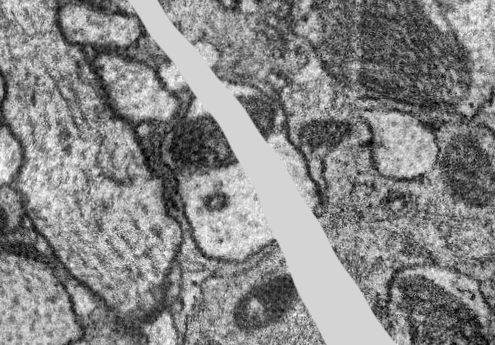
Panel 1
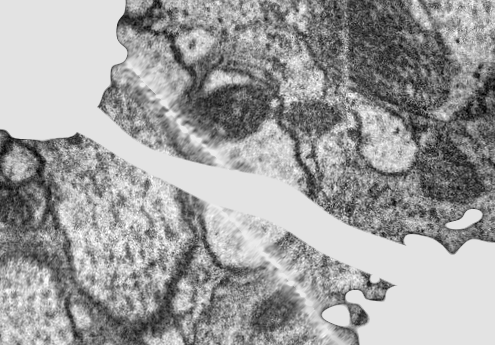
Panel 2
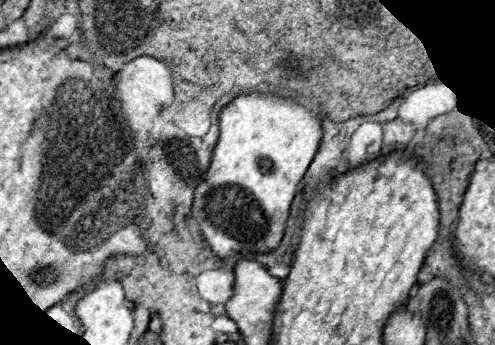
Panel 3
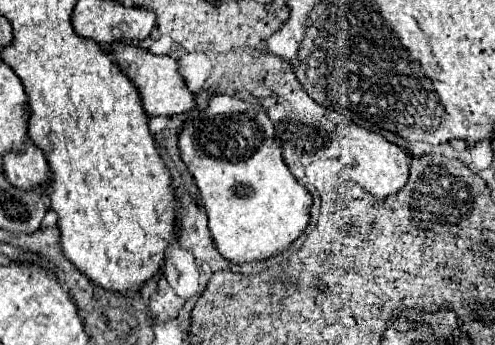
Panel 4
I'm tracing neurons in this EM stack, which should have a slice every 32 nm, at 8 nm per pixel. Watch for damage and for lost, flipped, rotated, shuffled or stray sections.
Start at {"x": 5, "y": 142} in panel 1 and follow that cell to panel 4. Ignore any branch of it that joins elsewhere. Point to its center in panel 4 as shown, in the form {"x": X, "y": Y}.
{"x": 28, "y": 168}

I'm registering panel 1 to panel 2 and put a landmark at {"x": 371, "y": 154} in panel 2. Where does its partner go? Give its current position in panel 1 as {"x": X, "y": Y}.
{"x": 384, "y": 163}

